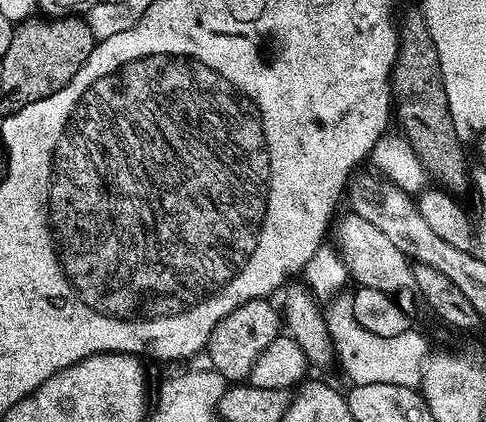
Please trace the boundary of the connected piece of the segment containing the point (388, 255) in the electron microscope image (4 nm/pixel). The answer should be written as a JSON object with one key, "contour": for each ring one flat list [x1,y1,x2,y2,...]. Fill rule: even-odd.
{"contour":[[353,215,339,226,336,247,342,261,346,263,349,277,353,283,355,280,355,285,368,290,380,290,391,298,401,298,400,296,415,291,412,261,403,252,396,250,392,241,382,231,376,230,376,226,372,226,372,222,368,222,363,216]]}

